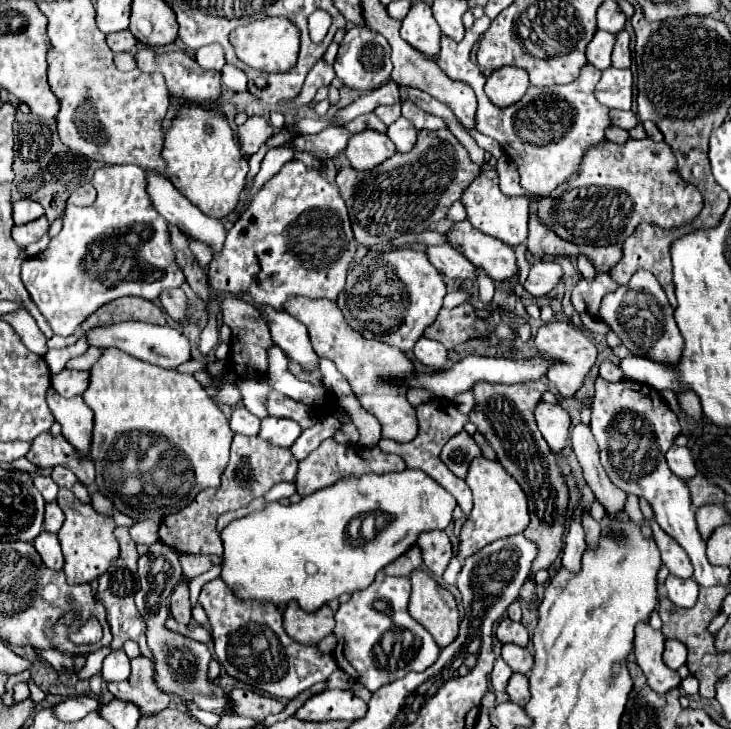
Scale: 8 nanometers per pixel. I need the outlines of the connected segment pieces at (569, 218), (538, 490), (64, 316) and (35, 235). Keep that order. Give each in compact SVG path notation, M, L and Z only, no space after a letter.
M628 139L624 145L616 145L616 143L612 143L612 141L602 141L600 145L594 145L594 147L588 151L588 155L582 157L578 175L572 177L570 181L566 181L564 185L560 185L552 195L542 197L540 201L536 201L536 207L538 207L538 217L542 219L542 223L548 225L550 229L554 229L556 235L560 235L560 237L564 237L564 239L568 239L568 241L572 241L572 243L578 243L578 245L622 245L622 243L634 233L634 229L636 229L640 223L654 223L654 225L662 227L662 229L672 229L674 225L680 227L682 223L692 221L692 219L700 213L700 209L702 209L702 195L700 195L700 191L698 191L696 187L688 185L688 181L684 181L684 179L680 177L680 173L676 171L676 157L674 157L674 153L672 153L672 149L670 149L668 143L664 143L664 141L656 143L656 141L652 141L652 139L640 139L640 141L638 141L638 139Z
M530 381L524 385L480 383L474 385L472 391L476 397L476 407L470 413L470 421L486 437L486 441L496 451L502 467L518 481L528 497L530 525L524 535L538 545L538 557L532 565L534 575L540 569L548 569L562 551L562 535L566 527L570 499L568 483L556 461L556 455L550 453L548 443L540 435L534 421L534 409L542 401L542 395L548 391L548 385L542 381Z
M112 165L97 169L92 177L92 185L97 191L96 201L88 207L68 205L64 227L56 237L52 237L48 249L22 263L22 283L56 335L72 335L88 315L108 301L126 295L156 301L160 293L180 287L186 281L180 265L176 265L176 255L172 253L168 233L170 225L160 217L160 213L156 213L146 191L146 183L146 173L138 165Z
M40 217L40 219L30 221L30 223L26 223L26 225L20 225L20 227L14 225L14 229L12 229L12 239L16 241L18 247L26 247L26 245L38 241L44 233L48 233L48 227L50 227L50 223L48 223L46 217Z

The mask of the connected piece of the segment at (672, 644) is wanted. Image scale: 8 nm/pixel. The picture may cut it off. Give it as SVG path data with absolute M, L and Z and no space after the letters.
M668 639L666 647L664 647L664 663L670 669L680 669L686 663L686 645L676 641L676 639Z

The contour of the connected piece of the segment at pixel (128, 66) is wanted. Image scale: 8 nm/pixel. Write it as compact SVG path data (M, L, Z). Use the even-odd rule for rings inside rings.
M122 52L114 55L114 63L122 72L132 71L137 68L134 54L131 52Z

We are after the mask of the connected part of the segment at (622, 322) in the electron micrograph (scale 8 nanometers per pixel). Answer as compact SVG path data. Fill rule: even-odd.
M636 271L628 285L622 285L616 291L608 293L600 305L600 319L610 327L612 333L620 337L632 355L642 355L666 363L680 361L684 341L674 321L674 311L666 299L666 293L652 273Z

